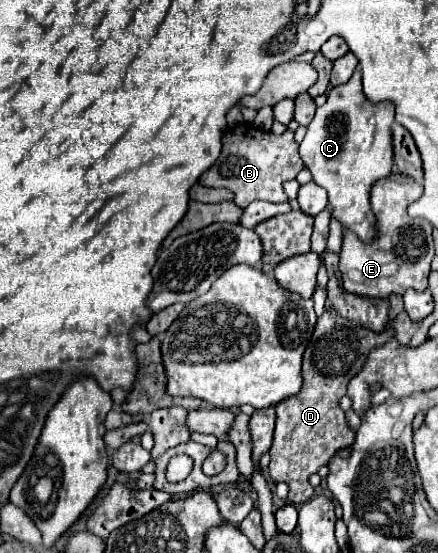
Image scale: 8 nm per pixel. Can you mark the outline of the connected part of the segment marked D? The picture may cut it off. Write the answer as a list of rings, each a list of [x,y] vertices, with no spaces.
[[[324,312],[318,318],[316,330],[304,352],[302,376],[304,384],[296,398],[286,398],[276,404],[276,430],[274,444],[270,448],[270,480],[286,482],[290,486],[292,504],[304,504],[314,496],[314,488],[308,478],[324,466],[338,448],[352,446],[354,432],[348,428],[344,412],[338,400],[346,394],[346,384],[356,370],[364,364],[368,350],[388,342],[394,332],[372,332],[358,322],[348,322],[336,312]]]

